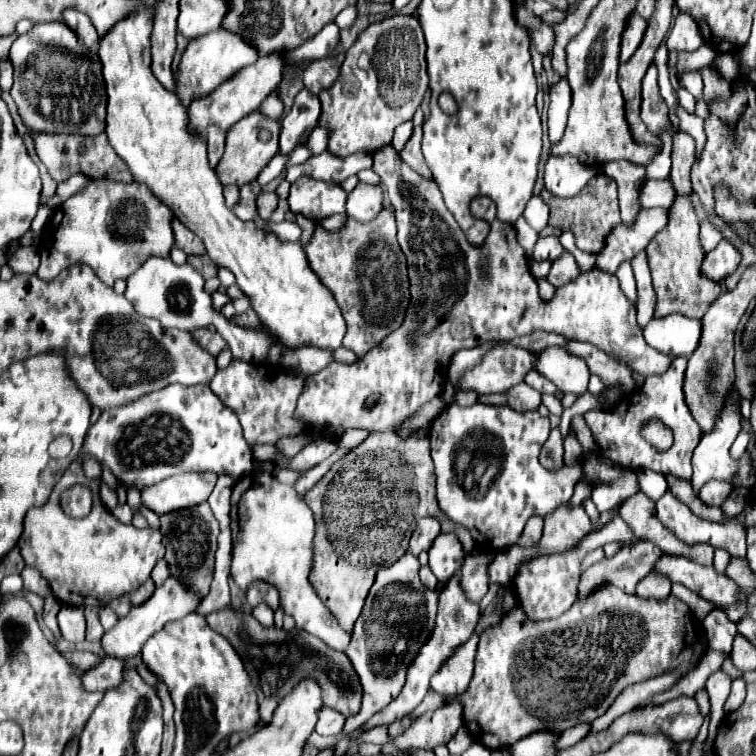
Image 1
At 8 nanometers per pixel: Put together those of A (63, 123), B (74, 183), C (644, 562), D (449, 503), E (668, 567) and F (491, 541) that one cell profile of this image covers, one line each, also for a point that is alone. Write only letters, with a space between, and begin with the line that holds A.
A
B
C
D F
E

